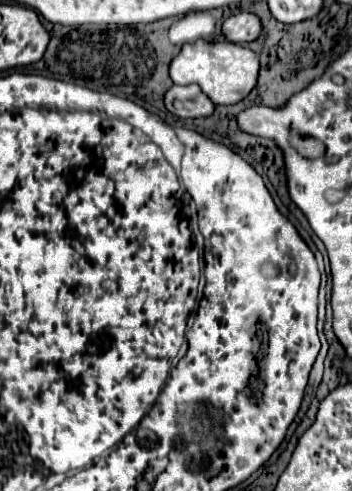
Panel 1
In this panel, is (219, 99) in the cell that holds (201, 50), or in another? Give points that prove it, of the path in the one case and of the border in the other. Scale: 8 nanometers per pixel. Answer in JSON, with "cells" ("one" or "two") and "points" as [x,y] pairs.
{"cells":"one","points":[[217,79]]}

